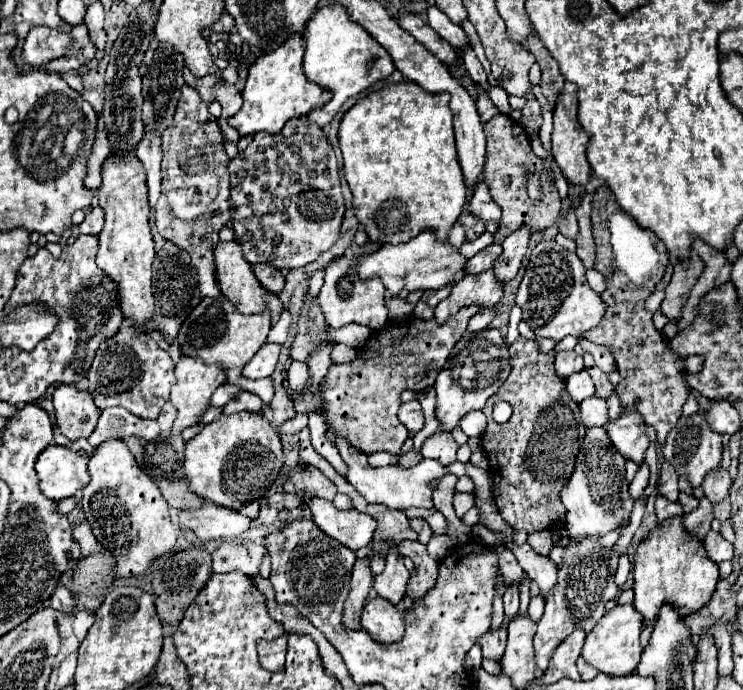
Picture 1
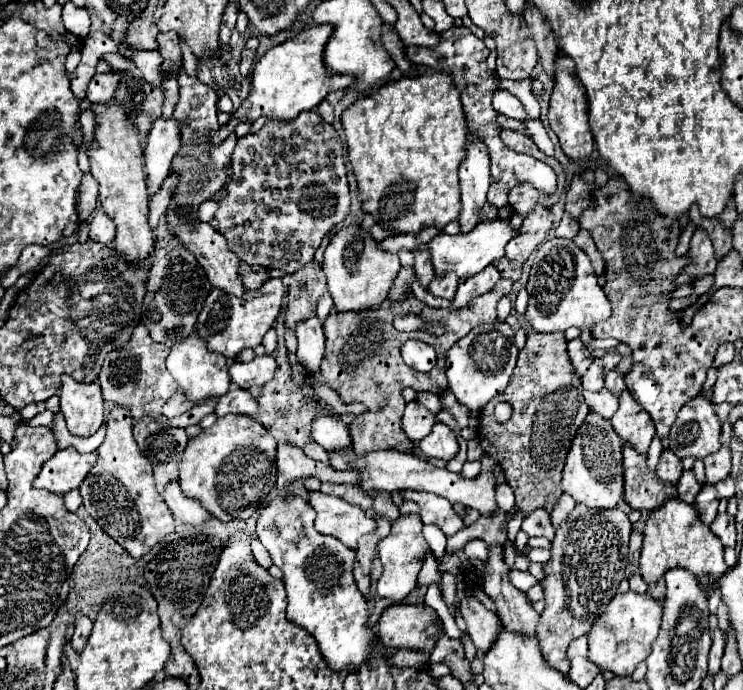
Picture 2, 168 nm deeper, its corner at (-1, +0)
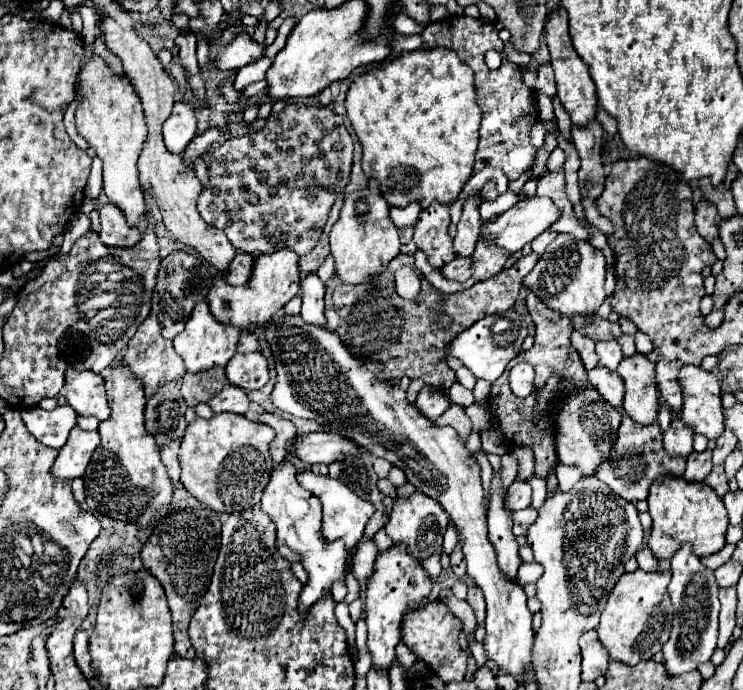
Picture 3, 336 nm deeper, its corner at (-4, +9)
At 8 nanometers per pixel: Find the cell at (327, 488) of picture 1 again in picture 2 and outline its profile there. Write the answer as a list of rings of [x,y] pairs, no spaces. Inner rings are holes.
[[[278,444],[276,454],[276,466],[278,466],[278,488],[286,488],[296,480],[302,478],[318,478],[320,482],[332,482],[332,484],[360,484],[358,472],[338,472],[318,460],[308,458],[300,448]]]

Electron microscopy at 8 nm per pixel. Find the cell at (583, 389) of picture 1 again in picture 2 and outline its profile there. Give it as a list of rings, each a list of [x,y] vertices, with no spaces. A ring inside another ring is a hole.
[[[594,360],[590,364],[590,368],[586,370],[586,374],[582,376],[582,388],[584,390],[602,390],[604,388],[604,378],[602,378],[602,362]]]

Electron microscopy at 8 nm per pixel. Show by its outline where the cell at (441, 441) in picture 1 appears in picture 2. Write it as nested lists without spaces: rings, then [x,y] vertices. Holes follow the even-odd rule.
[[[436,422],[432,432],[422,442],[418,442],[418,448],[430,458],[442,458],[448,462],[458,454],[456,432],[450,430],[446,424]]]

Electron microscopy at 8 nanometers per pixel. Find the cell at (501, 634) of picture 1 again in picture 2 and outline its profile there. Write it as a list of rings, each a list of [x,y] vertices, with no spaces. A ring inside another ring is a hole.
[[[466,596],[460,602],[460,614],[466,620],[468,634],[474,642],[476,650],[486,654],[494,646],[496,638],[502,632],[500,618],[494,612],[486,610],[474,596]]]

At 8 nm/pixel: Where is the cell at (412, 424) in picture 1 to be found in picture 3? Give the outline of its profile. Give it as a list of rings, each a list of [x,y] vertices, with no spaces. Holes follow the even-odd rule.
[[[425,385],[421,389],[415,405],[417,405],[417,409],[421,413],[425,413],[425,417],[429,417],[431,421],[435,421],[441,413],[445,413],[449,409],[451,401],[447,399],[447,395],[441,389],[431,387],[431,385]]]

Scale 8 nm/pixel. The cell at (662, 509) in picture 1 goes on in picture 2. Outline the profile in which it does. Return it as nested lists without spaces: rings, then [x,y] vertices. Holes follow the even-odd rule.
[[[630,444],[622,446],[624,450],[624,478],[626,478],[626,504],[630,504],[630,508],[638,508],[638,510],[654,510],[664,506],[666,500],[676,498],[672,496],[674,490],[662,482],[648,466],[646,466],[646,454],[638,454],[630,448]]]

